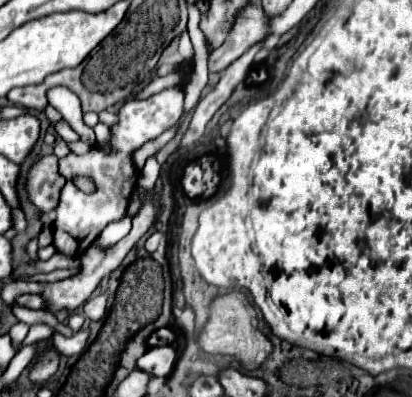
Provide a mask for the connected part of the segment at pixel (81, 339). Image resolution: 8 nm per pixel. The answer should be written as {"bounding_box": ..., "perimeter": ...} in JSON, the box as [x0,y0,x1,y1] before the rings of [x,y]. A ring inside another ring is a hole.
{"bounding_box":[51,330,89,356],"perimeter":[[[79,330],[77,332],[77,336],[71,336],[71,338],[67,338],[67,336],[63,336],[61,332],[53,332],[53,336],[51,336],[51,340],[53,340],[53,346],[57,348],[57,352],[59,354],[63,354],[63,356],[73,356],[73,354],[81,354],[83,350],[85,350],[85,346],[87,346],[87,338],[89,338],[89,332],[87,330]]]}

